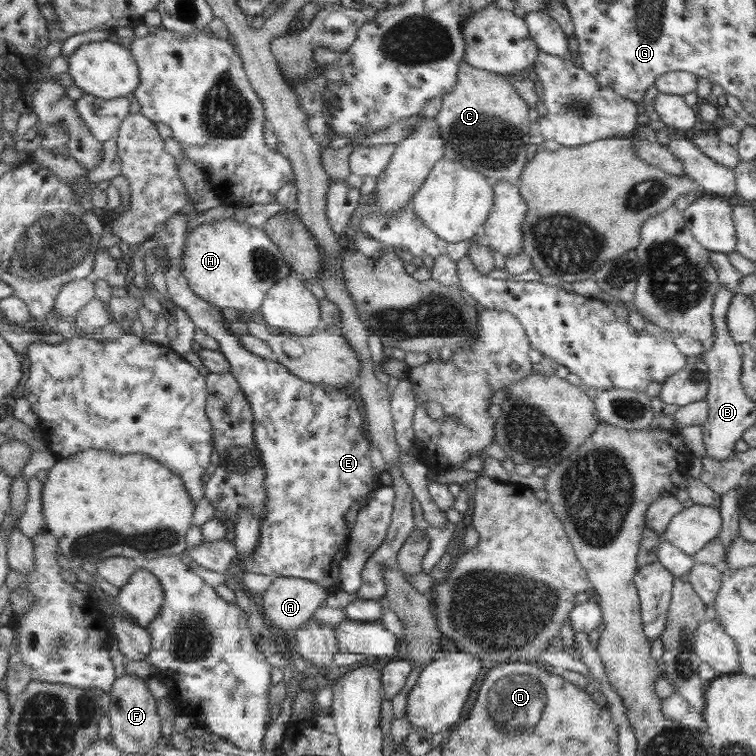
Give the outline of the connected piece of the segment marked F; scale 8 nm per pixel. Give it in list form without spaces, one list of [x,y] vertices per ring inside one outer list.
[[[127,672],[115,681],[113,690],[110,691],[108,717],[112,727],[112,742],[121,749],[121,752],[133,754],[149,752],[157,747],[159,739],[163,736],[161,734],[162,715],[158,713],[158,699],[149,690],[147,679],[133,672]]]

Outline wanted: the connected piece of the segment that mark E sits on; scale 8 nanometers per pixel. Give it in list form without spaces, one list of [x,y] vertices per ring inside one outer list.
[[[175,213],[160,227],[157,234],[161,238],[160,242],[165,246],[170,265],[166,273],[168,292],[176,306],[187,310],[187,314],[191,316],[197,328],[202,328],[221,344],[220,352],[231,364],[230,373],[235,376],[242,392],[250,400],[254,413],[255,438],[265,468],[267,515],[261,523],[261,537],[257,549],[253,554],[243,558],[245,571],[267,574],[267,576],[305,578],[325,588],[329,596],[337,594],[341,589],[341,577],[339,577],[341,561],[349,552],[349,540],[351,540],[352,528],[347,524],[347,512],[355,504],[359,506],[359,511],[363,510],[374,493],[387,482],[384,475],[377,475],[373,470],[372,444],[366,429],[366,419],[361,414],[361,404],[351,394],[345,394],[339,389],[327,394],[323,385],[312,384],[292,374],[283,364],[275,360],[263,359],[246,350],[240,336],[231,334],[231,323],[223,314],[221,307],[201,299],[189,286],[183,269],[185,240],[189,234],[187,230],[189,230],[189,216]]]

